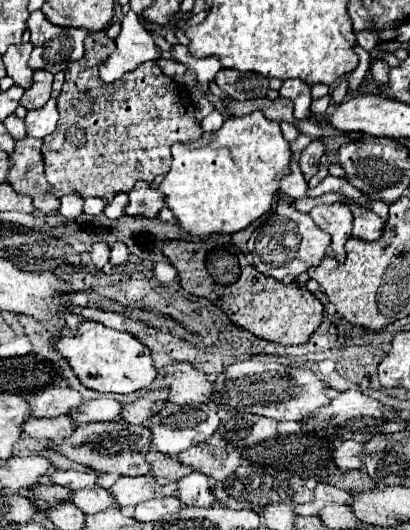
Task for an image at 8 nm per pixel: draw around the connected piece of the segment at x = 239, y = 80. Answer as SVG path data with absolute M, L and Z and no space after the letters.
M221 68L215 76L217 86L235 100L249 100L249 98L263 98L269 90L269 80L261 74L243 74L239 70Z

